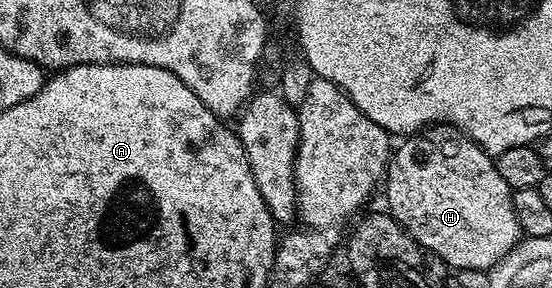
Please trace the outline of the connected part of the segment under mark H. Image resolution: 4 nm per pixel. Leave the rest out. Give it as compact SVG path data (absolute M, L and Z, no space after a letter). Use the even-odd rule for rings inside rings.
M426 128L413 136L407 137L403 142L406 143L399 150L397 147L393 151L384 175L384 190L386 186L386 202L390 205L388 207L390 217L395 218L404 227L406 233L418 243L422 250L431 250L436 252L436 256L444 256L446 263L455 271L484 270L489 272L498 261L512 252L512 248L517 246L523 237L520 224L516 220L516 212L512 208L512 191L508 184L504 184L504 176L500 176L497 161L487 154L482 147L477 146L469 136L461 132L455 132L450 128Z

